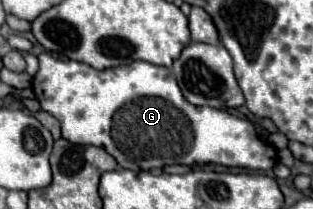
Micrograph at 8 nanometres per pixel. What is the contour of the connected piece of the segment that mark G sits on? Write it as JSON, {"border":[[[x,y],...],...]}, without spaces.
{"border":[[[41,53],[39,55],[39,71],[33,77],[33,91],[41,103],[41,109],[51,113],[55,119],[59,119],[61,123],[61,131],[63,131],[63,139],[75,143],[75,145],[95,145],[95,147],[103,147],[111,157],[115,157],[115,161],[123,167],[123,169],[133,169],[133,171],[149,171],[155,167],[165,167],[165,165],[205,165],[205,163],[213,163],[213,165],[223,165],[223,167],[241,167],[241,169],[251,169],[251,171],[269,171],[273,169],[273,165],[277,163],[275,151],[265,145],[257,133],[255,127],[241,119],[235,117],[227,111],[221,109],[213,109],[213,107],[195,107],[191,103],[187,103],[187,99],[183,99],[183,93],[179,91],[179,85],[175,83],[175,77],[171,75],[171,71],[167,67],[159,67],[147,61],[135,61],[129,65],[119,65],[113,69],[105,69],[105,71],[97,71],[85,63],[77,63],[77,61],[61,61],[61,59],[53,59],[49,53]]]}

